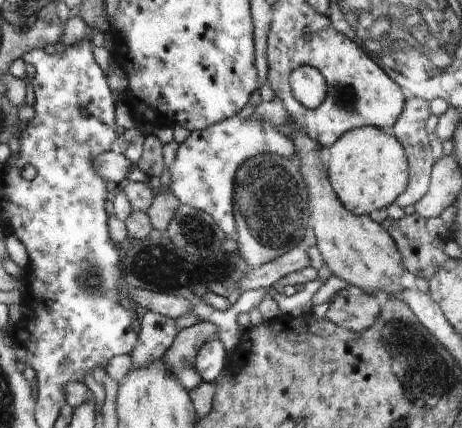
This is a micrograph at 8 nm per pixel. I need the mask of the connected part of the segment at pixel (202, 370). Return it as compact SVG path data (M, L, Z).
M212 339L201 345L194 360L194 367L202 382L213 383L226 371L228 355L219 339Z

